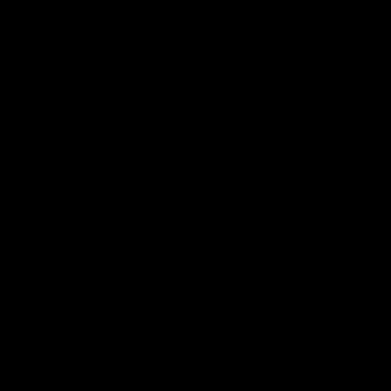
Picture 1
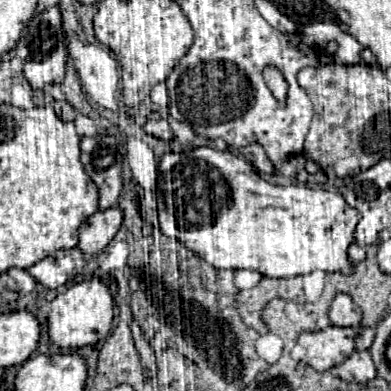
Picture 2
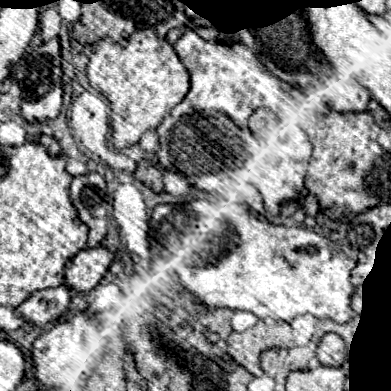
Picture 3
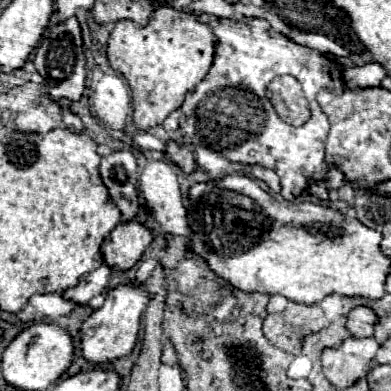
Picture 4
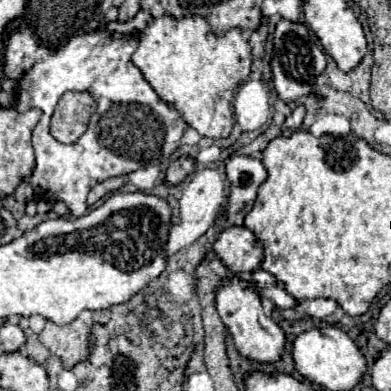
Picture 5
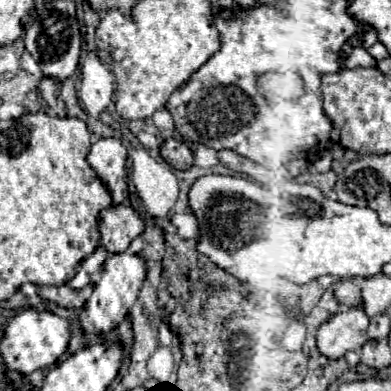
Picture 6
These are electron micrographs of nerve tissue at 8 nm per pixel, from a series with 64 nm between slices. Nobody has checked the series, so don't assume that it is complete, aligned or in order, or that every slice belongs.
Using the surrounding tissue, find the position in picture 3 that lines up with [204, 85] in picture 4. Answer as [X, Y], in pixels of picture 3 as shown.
[182, 110]

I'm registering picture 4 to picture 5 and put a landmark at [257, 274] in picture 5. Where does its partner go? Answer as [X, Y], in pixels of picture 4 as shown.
[110, 265]

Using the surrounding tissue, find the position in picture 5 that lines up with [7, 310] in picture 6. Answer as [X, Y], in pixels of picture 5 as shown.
[349, 324]

